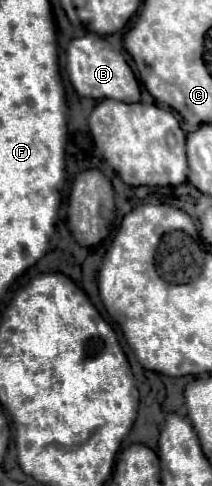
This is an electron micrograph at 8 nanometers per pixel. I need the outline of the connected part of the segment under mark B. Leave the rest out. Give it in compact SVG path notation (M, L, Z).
M87 33L79 39L73 39L67 47L67 73L81 97L91 99L115 99L123 103L139 103L139 83L127 65L125 57L115 51L107 39L95 33Z

